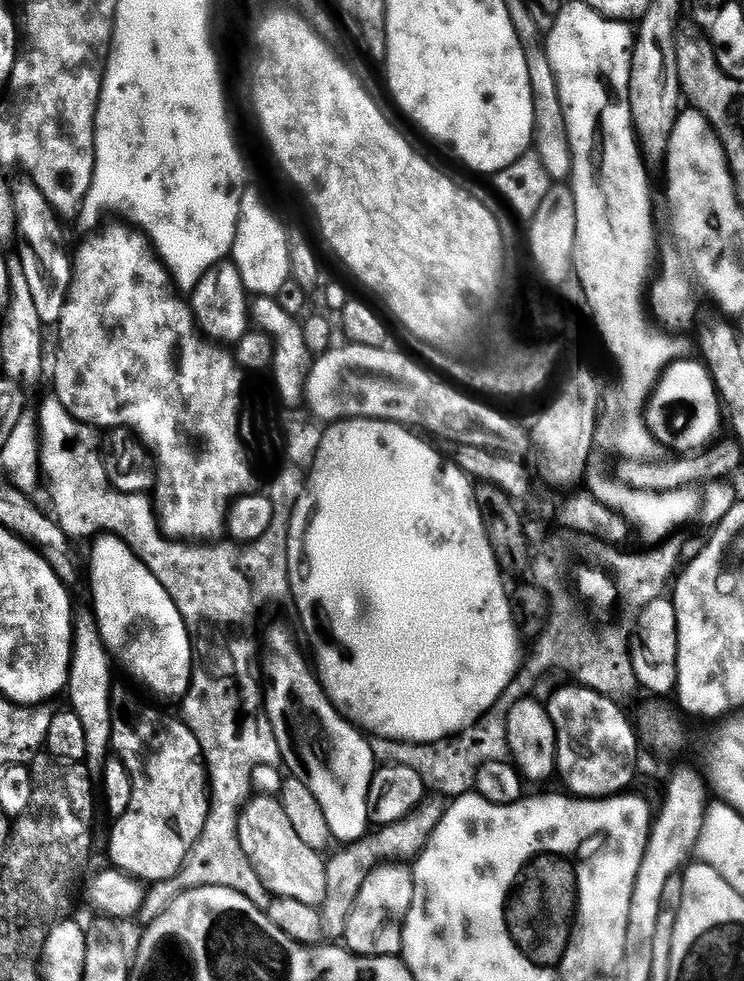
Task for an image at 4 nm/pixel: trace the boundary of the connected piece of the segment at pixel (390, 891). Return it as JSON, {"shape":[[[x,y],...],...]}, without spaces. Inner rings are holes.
{"shape":[[[387,862],[377,866],[362,882],[354,906],[346,918],[343,943],[357,956],[400,956],[406,914],[414,902],[412,868],[404,862]]]}

